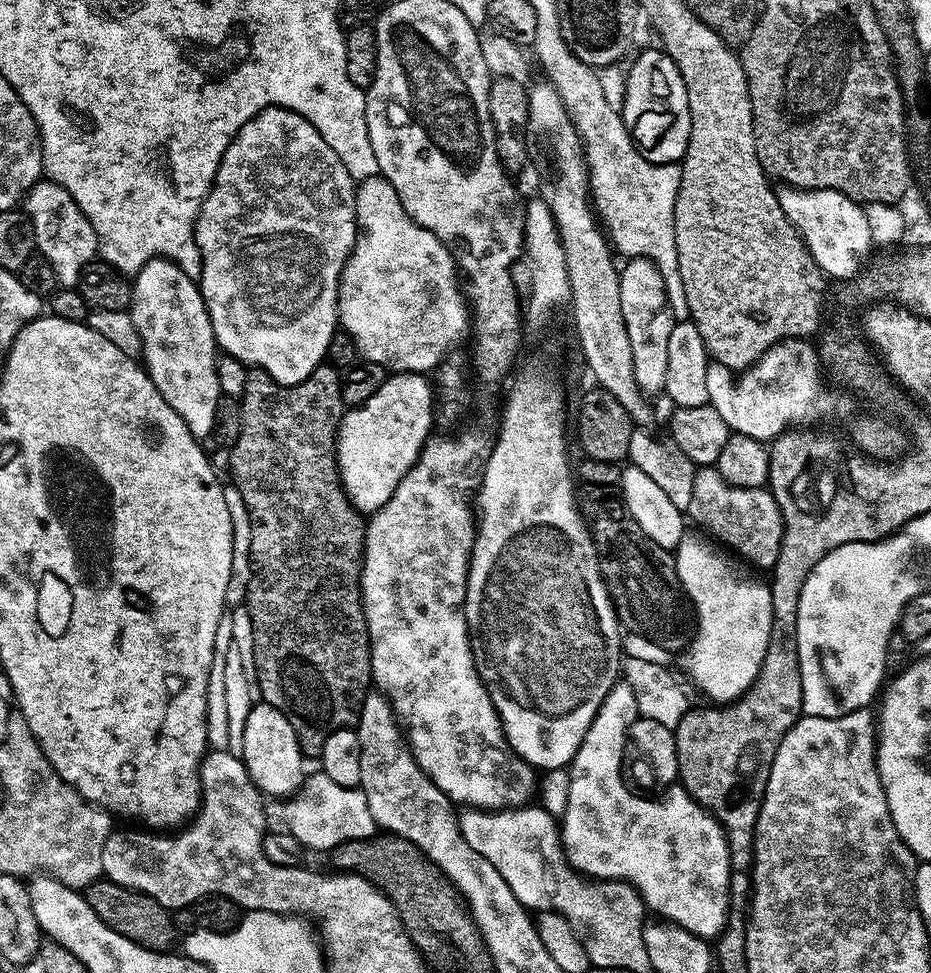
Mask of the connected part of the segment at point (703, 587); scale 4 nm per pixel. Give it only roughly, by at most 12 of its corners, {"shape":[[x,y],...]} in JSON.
{"shape":[[707,535],[674,553],[695,615],[684,668],[713,705],[756,685],[772,589]]}

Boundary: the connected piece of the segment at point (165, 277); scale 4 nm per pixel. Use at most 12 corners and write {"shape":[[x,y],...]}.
{"shape":[[171,260],[134,277],[130,315],[158,390],[216,431],[218,345],[197,281]]}

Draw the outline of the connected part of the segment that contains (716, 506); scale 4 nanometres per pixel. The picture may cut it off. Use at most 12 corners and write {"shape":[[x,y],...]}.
{"shape":[[696,473],[688,516],[766,572],[784,516],[769,489]]}

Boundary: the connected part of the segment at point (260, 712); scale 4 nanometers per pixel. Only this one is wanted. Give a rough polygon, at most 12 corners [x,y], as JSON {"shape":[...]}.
{"shape":[[260,702],[244,765],[265,797],[291,798],[306,757],[286,714]]}

